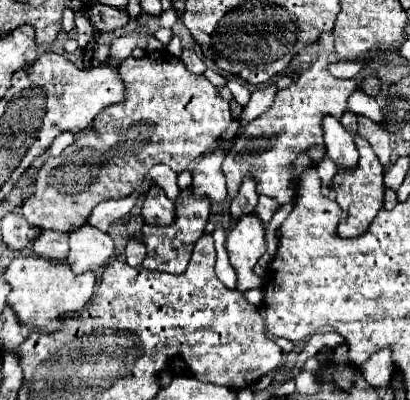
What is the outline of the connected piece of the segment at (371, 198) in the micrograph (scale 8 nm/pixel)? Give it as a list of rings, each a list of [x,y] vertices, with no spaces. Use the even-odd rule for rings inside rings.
[[[354,135],[354,141],[358,145],[360,151],[360,163],[354,171],[338,171],[334,177],[334,189],[336,189],[336,203],[342,207],[342,217],[338,223],[338,237],[342,239],[352,239],[352,237],[360,237],[364,235],[364,231],[368,231],[372,219],[378,215],[380,207],[384,205],[384,169],[380,165],[380,161],[376,159],[370,143],[366,143],[366,139],[362,139],[360,135]]]

